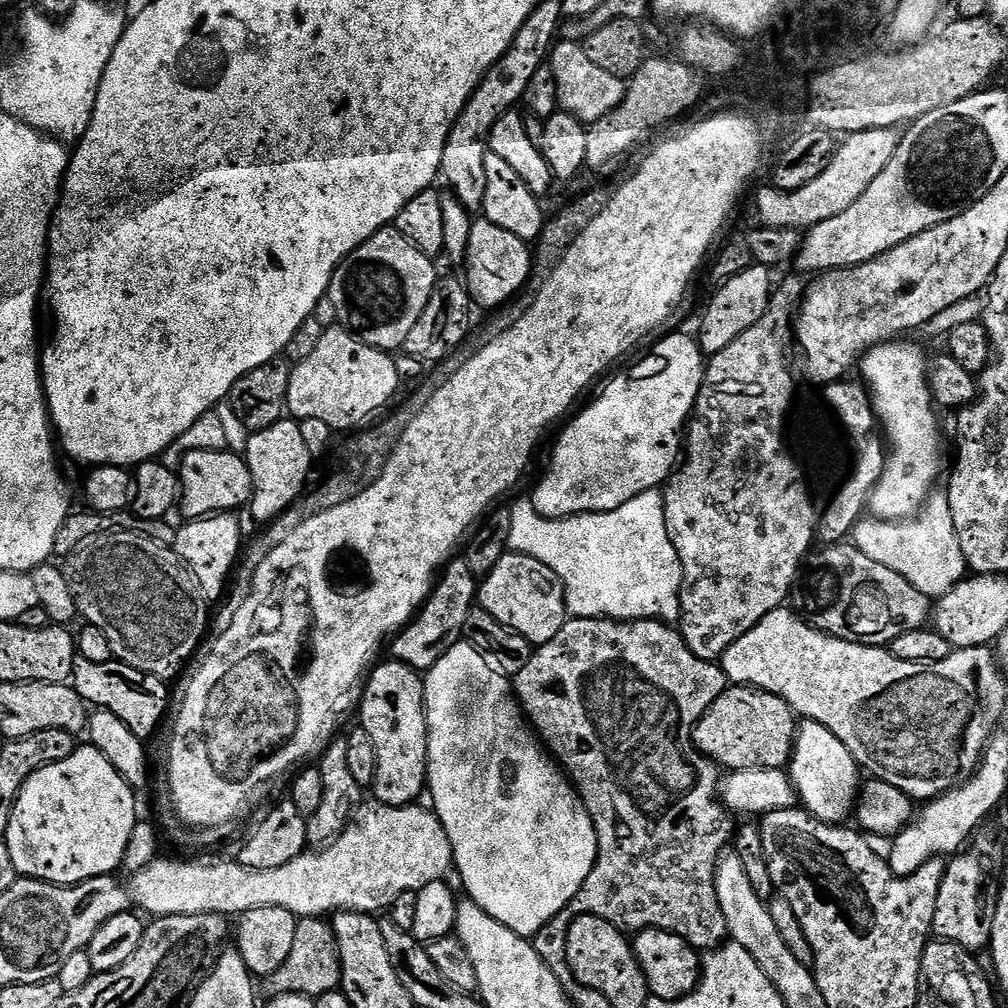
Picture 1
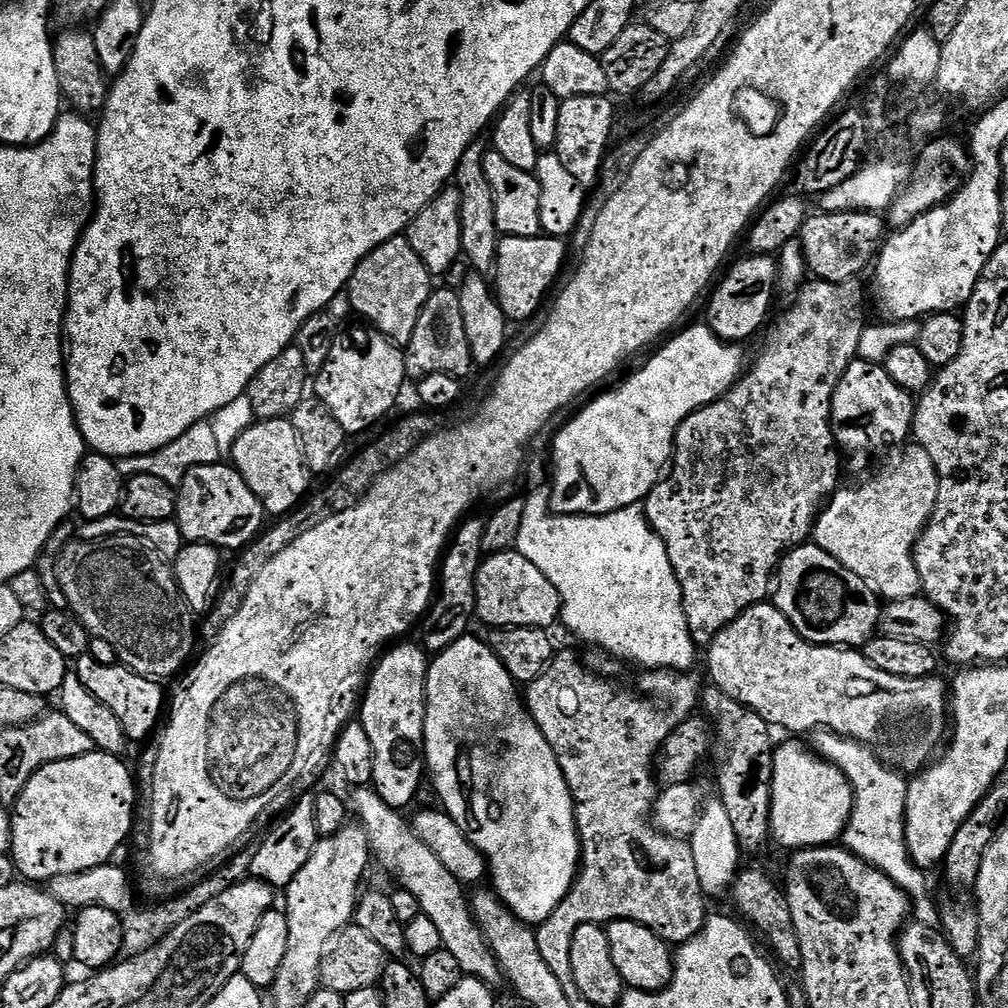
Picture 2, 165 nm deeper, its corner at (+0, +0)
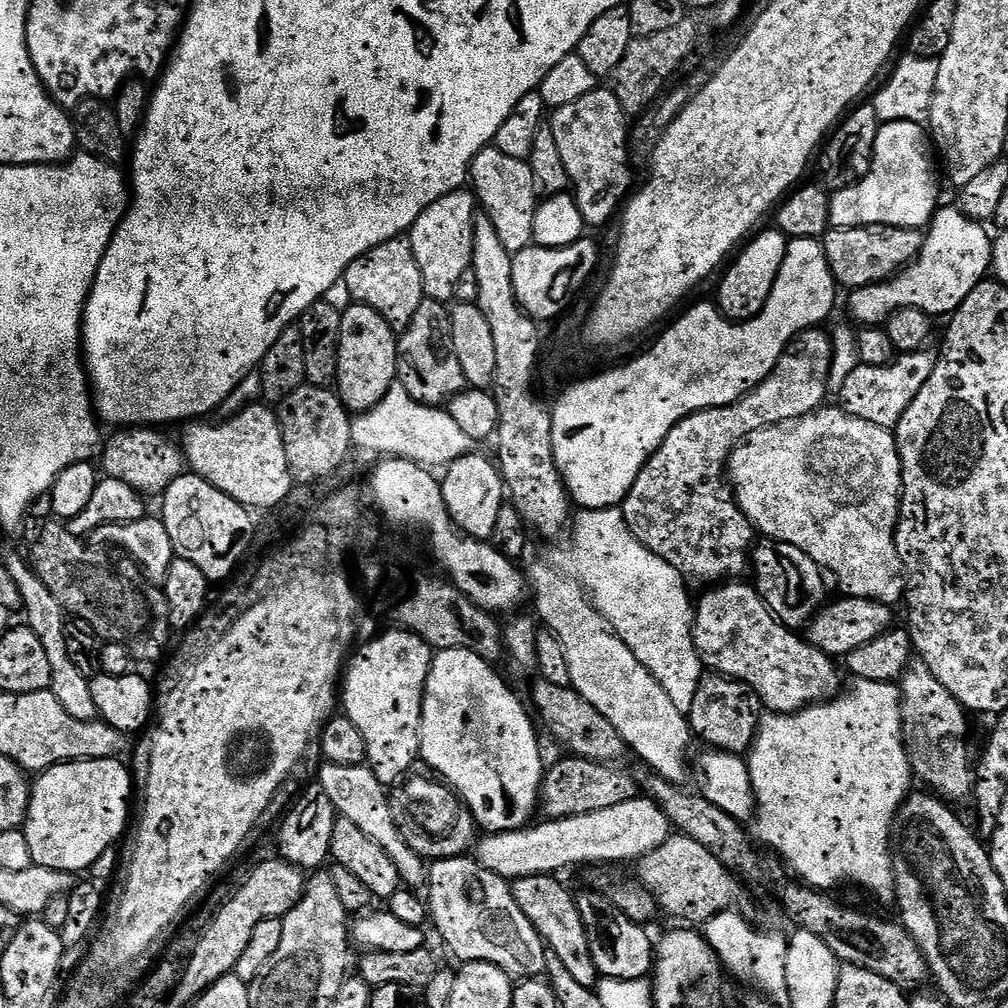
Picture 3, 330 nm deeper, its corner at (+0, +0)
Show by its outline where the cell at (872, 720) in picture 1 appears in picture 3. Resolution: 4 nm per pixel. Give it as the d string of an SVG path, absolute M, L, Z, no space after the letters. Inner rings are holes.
M724 582L719 586L709 587L705 591L708 593L695 605L692 637L701 665L713 673L750 685L769 713L801 712L806 707L833 699L842 688L840 672L836 669L837 661L808 643L803 635L780 623L755 587L751 583L744 583Z

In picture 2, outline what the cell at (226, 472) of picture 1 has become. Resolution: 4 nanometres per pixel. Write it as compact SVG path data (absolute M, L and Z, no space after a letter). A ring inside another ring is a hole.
M231 463L195 465L182 478L176 493L174 522L187 543L215 544L221 550L240 550L260 535L265 527L264 520L266 513L262 502Z

